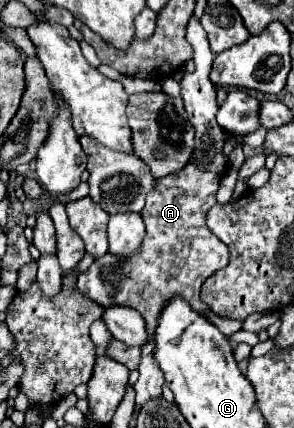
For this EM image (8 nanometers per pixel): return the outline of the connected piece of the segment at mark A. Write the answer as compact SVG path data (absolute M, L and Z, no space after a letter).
M191 18L187 26L187 40L195 52L195 72L183 74L179 84L185 112L191 126L195 128L195 156L191 156L191 164L187 164L183 172L175 172L175 176L155 180L155 188L147 194L147 202L143 206L143 222L147 226L147 234L139 252L121 262L117 256L107 252L99 260L95 260L87 272L79 274L77 282L79 292L89 296L103 308L127 306L137 310L145 318L149 341L141 347L141 356L152 353L159 314L163 306L167 306L167 302L175 296L185 296L191 308L205 316L209 308L199 300L201 284L229 262L229 248L219 242L205 224L205 214L217 202L215 194L219 188L219 180L227 170L227 158L223 154L225 132L215 122L219 106L215 102L215 84L209 80L215 54L209 50L207 34L195 18Z

